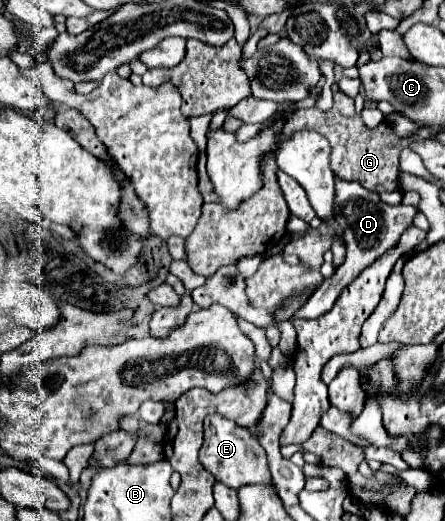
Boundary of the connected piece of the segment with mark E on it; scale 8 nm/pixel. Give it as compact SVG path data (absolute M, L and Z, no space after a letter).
M213 413L205 419L205 443L199 457L203 467L211 471L215 479L225 483L227 487L239 489L243 485L271 485L267 455L261 443L247 429L235 425L219 413Z

